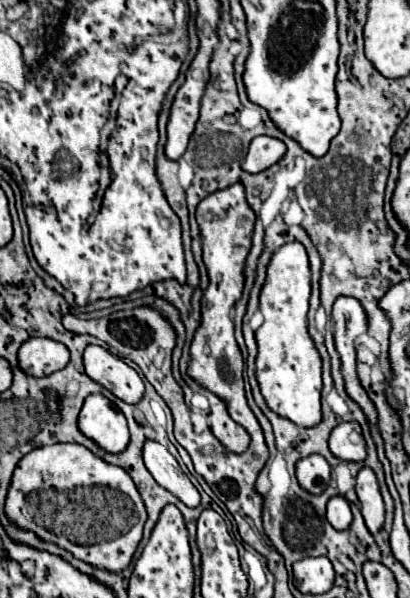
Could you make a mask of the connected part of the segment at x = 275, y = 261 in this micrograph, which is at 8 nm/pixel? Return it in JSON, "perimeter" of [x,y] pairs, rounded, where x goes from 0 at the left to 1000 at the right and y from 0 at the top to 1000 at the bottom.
{"perimeter":[[[729,405],[690,408],[651,441],[651,465],[632,492],[632,518],[641,525],[641,542],[622,552],[627,569],[627,599],[622,599],[622,629],[646,666],[646,676],[685,699],[715,702],[734,716],[759,716],[783,706],[783,599],[768,585],[768,575],[749,555],[749,518],[759,492],[759,455],[744,415]]]}

